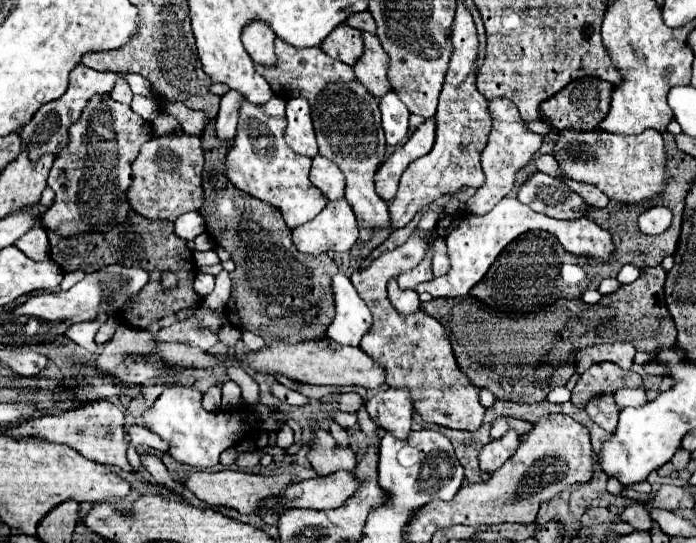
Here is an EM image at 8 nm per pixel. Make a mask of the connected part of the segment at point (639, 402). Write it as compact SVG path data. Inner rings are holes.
M642 384L638 388L620 388L614 392L614 402L618 408L642 406L648 400L648 388Z

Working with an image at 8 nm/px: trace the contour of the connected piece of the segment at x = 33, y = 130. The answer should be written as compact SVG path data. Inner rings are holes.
M78 64L76 70L70 72L70 86L64 92L64 96L60 96L54 102L44 104L34 114L32 122L28 122L20 130L20 138L28 146L28 154L34 160L40 158L42 154L58 154L66 146L66 142L68 142L68 126L72 126L72 122L76 122L76 118L80 118L80 112L86 106L88 98L92 98L92 94L110 92L114 82L116 82L116 74L112 74L112 72L98 72L98 70L92 70L92 68L84 66L84 64Z

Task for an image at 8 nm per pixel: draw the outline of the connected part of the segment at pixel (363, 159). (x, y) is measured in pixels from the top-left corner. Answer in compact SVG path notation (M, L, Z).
M276 38L276 56L278 56L276 66L264 68L264 66L256 64L256 70L266 78L272 92L276 96L280 96L282 100L298 98L298 96L308 100L310 110L312 110L312 122L314 122L320 154L324 158L332 160L342 170L342 174L346 176L344 198L352 206L360 226L366 228L370 234L374 234L378 230L392 230L388 204L386 204L386 200L382 200L376 194L376 188L374 188L374 174L376 174L378 166L382 164L384 152L386 152L386 140L384 140L384 132L382 132L382 124L380 124L378 100L372 98L368 94L368 90L364 90L364 86L360 86L360 82L356 82L356 76L352 74L352 68L348 64L342 64L340 60L330 58L318 46L314 46L314 48L294 48L294 46L288 46L286 42L280 42Z

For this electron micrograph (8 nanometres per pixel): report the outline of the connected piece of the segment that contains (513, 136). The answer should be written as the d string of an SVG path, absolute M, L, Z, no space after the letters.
M493 98L489 100L489 108L494 120L492 120L492 132L488 136L488 144L484 148L484 154L480 156L480 163L484 174L486 174L486 184L476 190L476 193L466 202L466 213L486 214L496 202L500 202L514 186L514 176L516 172L526 166L526 162L534 156L534 152L542 144L542 136L534 134L532 130L526 128L524 120L520 118L520 112L512 102L506 98Z

